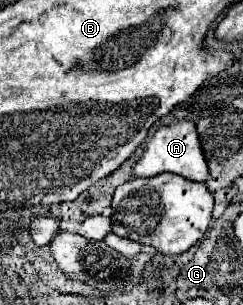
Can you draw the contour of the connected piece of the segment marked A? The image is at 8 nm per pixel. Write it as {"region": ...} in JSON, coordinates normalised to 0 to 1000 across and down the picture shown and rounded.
{"region":[[[741,397],[716,410],[658,416],[634,449],[601,469],[584,521],[551,541],[551,580],[634,580],[658,567],[724,567],[782,593],[848,593],[856,541],[823,482],[823,456],[807,436],[807,410],[790,397]]]}

